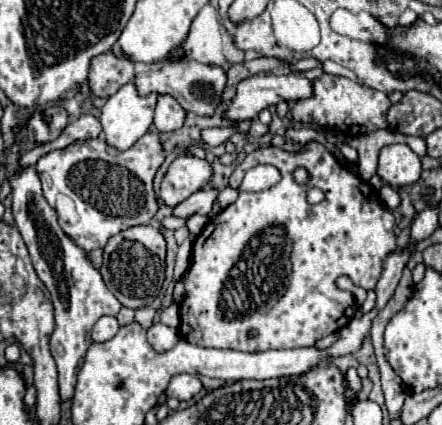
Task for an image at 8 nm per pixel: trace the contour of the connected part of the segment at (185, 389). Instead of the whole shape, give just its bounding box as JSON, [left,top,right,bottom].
[165,375,203,401]

